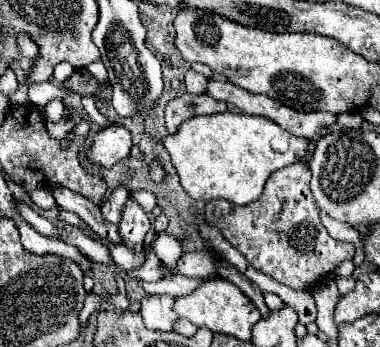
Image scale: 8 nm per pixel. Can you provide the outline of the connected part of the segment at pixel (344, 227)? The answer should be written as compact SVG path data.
M321 213L321 221L323 221L323 225L327 227L327 231L329 231L329 235L331 235L333 239L353 243L353 245L357 247L357 255L363 255L363 253L361 253L361 243L359 243L359 231L355 231L351 225L347 225L347 223L343 223L343 221L331 219L327 213Z

